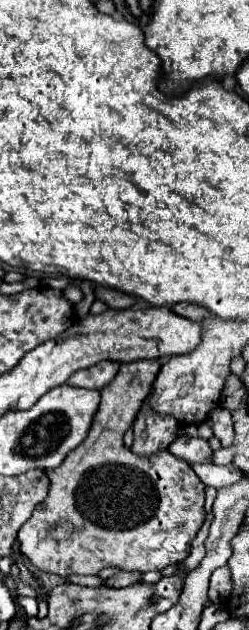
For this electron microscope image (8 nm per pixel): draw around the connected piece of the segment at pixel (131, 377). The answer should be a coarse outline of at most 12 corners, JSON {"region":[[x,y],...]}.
{"region":[[161,360],[121,364],[21,552],[63,578],[179,564],[203,482],[123,434]]}

